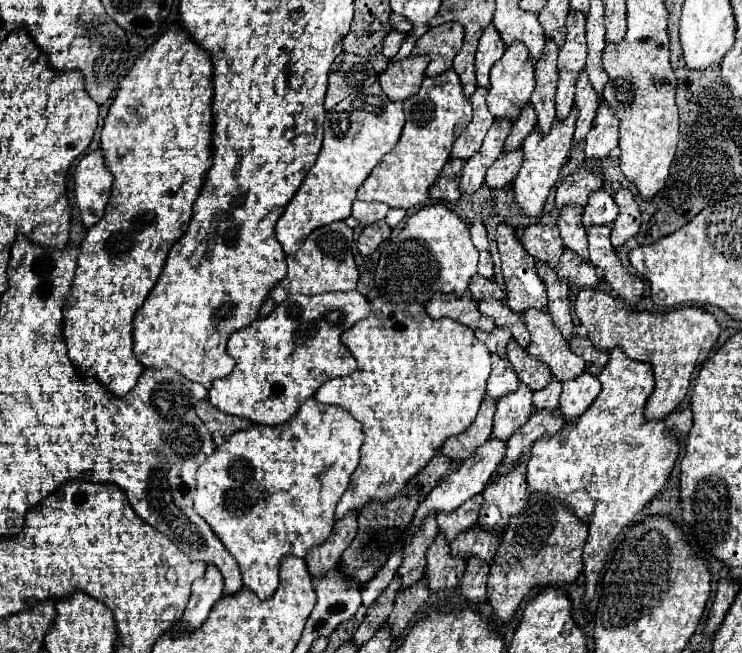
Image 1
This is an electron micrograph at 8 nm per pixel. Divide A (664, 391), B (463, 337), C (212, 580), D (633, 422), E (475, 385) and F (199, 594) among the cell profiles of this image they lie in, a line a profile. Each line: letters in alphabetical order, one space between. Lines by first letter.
A
B E
C F
D

